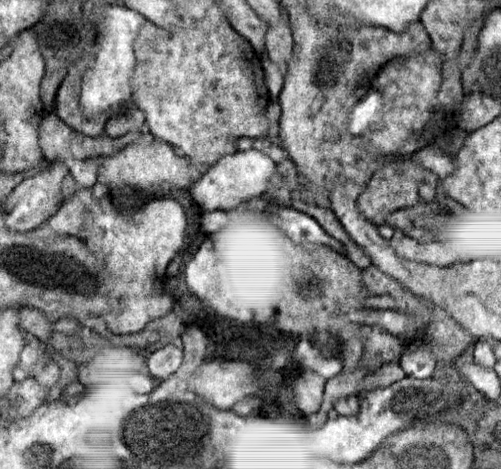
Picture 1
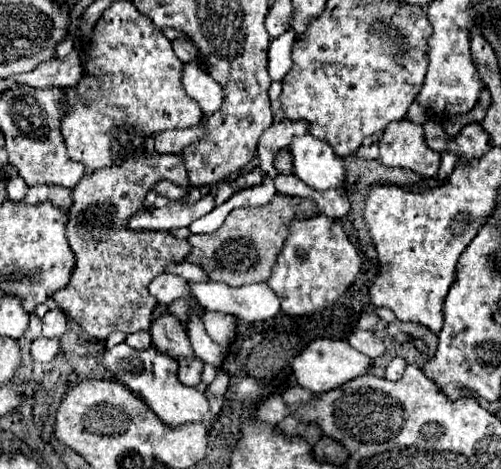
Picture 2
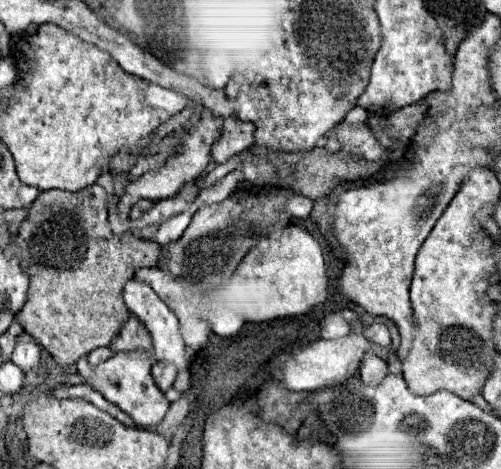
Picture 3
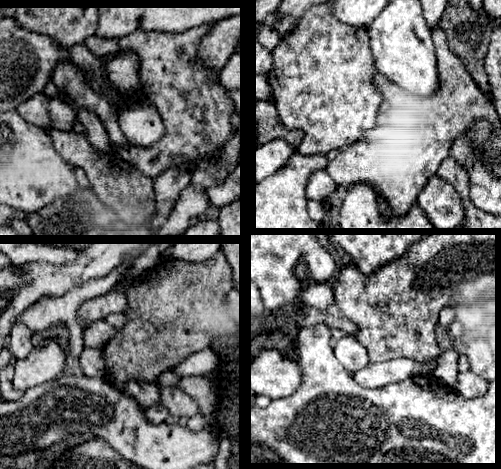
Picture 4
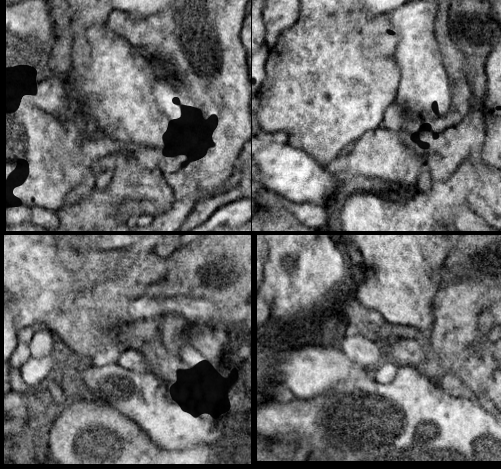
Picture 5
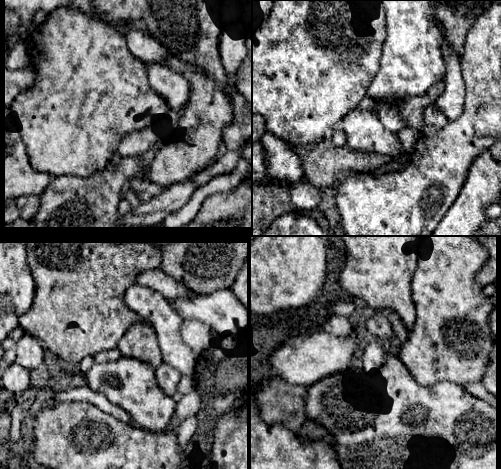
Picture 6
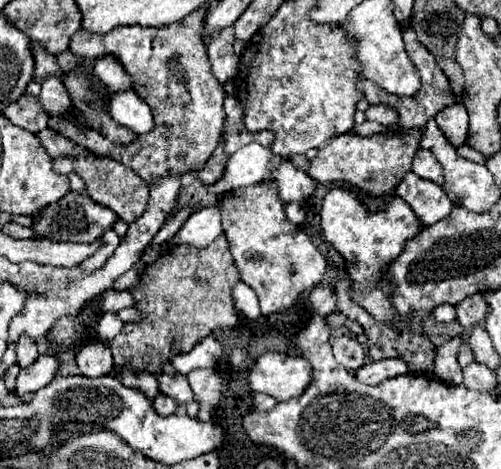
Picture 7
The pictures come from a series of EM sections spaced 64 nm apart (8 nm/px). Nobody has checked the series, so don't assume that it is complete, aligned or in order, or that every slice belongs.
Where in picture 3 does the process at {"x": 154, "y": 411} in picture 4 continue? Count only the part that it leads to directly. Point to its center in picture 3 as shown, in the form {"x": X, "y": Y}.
{"x": 164, "y": 372}

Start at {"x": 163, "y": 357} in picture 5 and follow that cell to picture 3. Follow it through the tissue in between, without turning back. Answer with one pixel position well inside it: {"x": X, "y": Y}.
{"x": 133, "y": 336}

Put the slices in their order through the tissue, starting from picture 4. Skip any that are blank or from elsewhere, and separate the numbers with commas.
4, 7, 1, 5, 2, 6, 3

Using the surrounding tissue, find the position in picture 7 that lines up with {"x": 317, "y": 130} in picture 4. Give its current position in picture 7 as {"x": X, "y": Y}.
{"x": 291, "y": 132}

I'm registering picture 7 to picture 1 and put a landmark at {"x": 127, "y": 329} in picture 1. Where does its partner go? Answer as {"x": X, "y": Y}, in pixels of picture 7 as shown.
{"x": 384, "y": 318}

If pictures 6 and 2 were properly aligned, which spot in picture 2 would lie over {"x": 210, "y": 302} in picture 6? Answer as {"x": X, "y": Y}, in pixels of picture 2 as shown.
{"x": 240, "y": 294}

